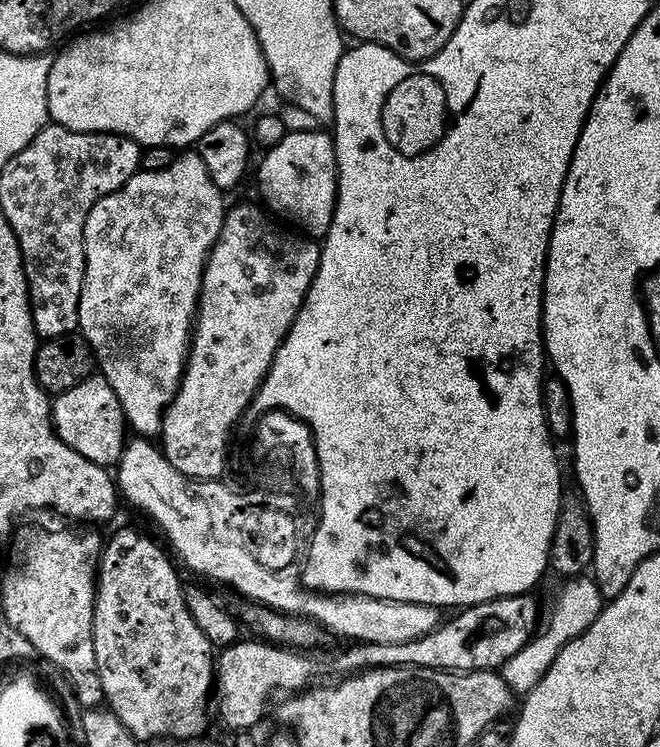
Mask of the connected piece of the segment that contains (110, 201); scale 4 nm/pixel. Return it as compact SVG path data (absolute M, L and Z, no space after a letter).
M184 150L179 153L162 170L146 172L137 170L117 192L102 198L90 210L84 227L84 281L82 282L82 298L78 302L78 331L88 339L88 344L96 354L99 375L118 394L118 400L124 410L127 425L132 428L137 437L156 438L160 435L160 427L164 421L164 411L168 403L176 396L180 388L180 380L184 376L184 366L188 362L188 346L192 342L192 330L196 319L196 305L200 302L200 287L204 277L204 267L208 255L212 252L214 242L224 225L225 193L210 178L202 158L194 150Z

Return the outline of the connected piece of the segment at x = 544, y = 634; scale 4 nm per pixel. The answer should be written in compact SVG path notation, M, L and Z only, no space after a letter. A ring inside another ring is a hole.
M572 578L561 584L564 585L556 596L556 605L553 606L548 621L545 624L543 621L542 627L528 644L522 646L522 650L518 650L514 658L504 663L502 675L514 694L527 694L544 677L546 670L550 670L550 662L558 658L558 650L562 650L562 646L566 646L568 640L578 638L578 634L585 632L604 609L606 600L600 595L595 579Z

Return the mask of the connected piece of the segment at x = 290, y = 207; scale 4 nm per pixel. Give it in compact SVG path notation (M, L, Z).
M324 130L312 132L290 132L285 131L282 142L267 149L260 160L260 169L256 172L256 180L260 183L260 196L265 200L263 203L269 209L277 208L285 212L296 224L301 224L301 229L306 230L307 235L313 238L322 238L328 233L330 222L334 218L336 209L336 186L338 177L336 175L336 141L331 135L328 136Z

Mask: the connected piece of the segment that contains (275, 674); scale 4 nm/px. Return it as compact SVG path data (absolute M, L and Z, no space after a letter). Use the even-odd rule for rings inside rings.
M241 638L219 653L214 664L214 688L220 692L220 720L228 728L252 730L264 716L264 707L275 692L295 694L311 685L328 664L315 655L269 644L259 638Z

